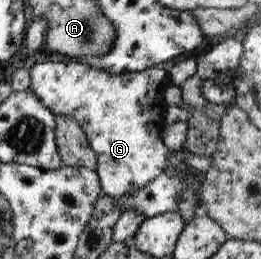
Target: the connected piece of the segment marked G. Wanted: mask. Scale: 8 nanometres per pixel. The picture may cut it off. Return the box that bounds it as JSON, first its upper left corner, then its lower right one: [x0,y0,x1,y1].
[29,62,174,198]

